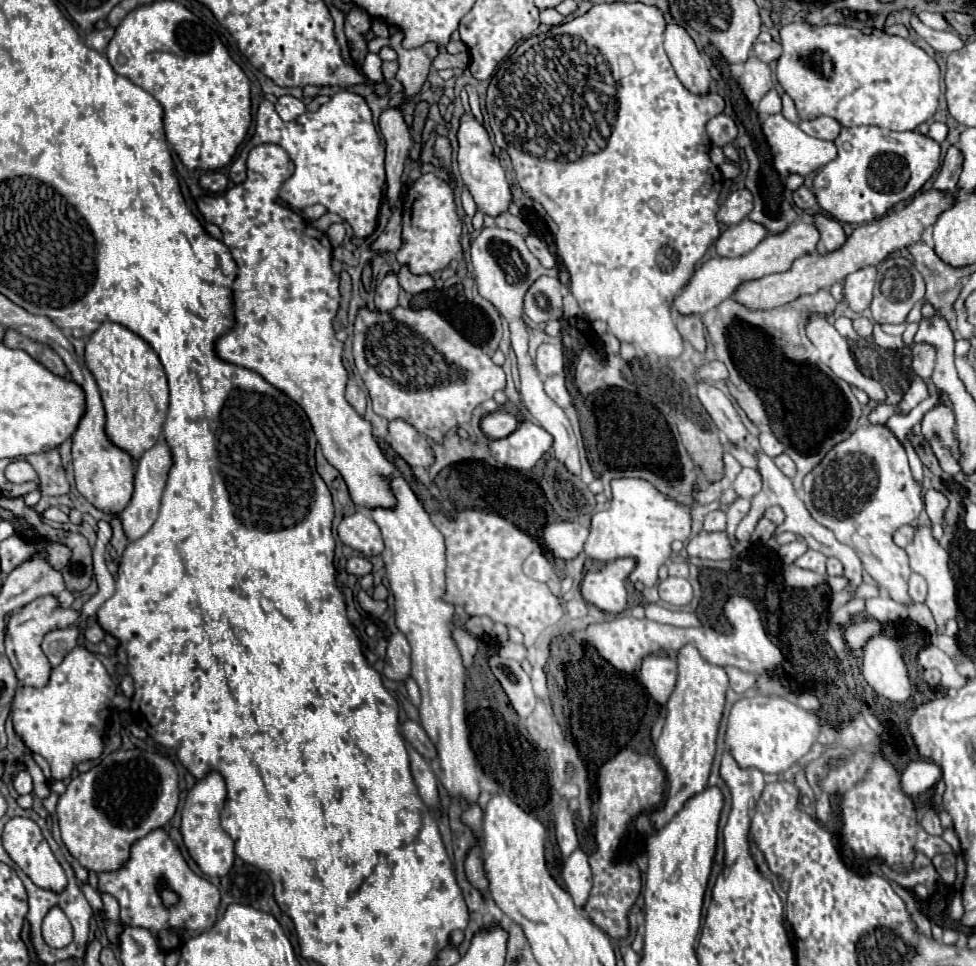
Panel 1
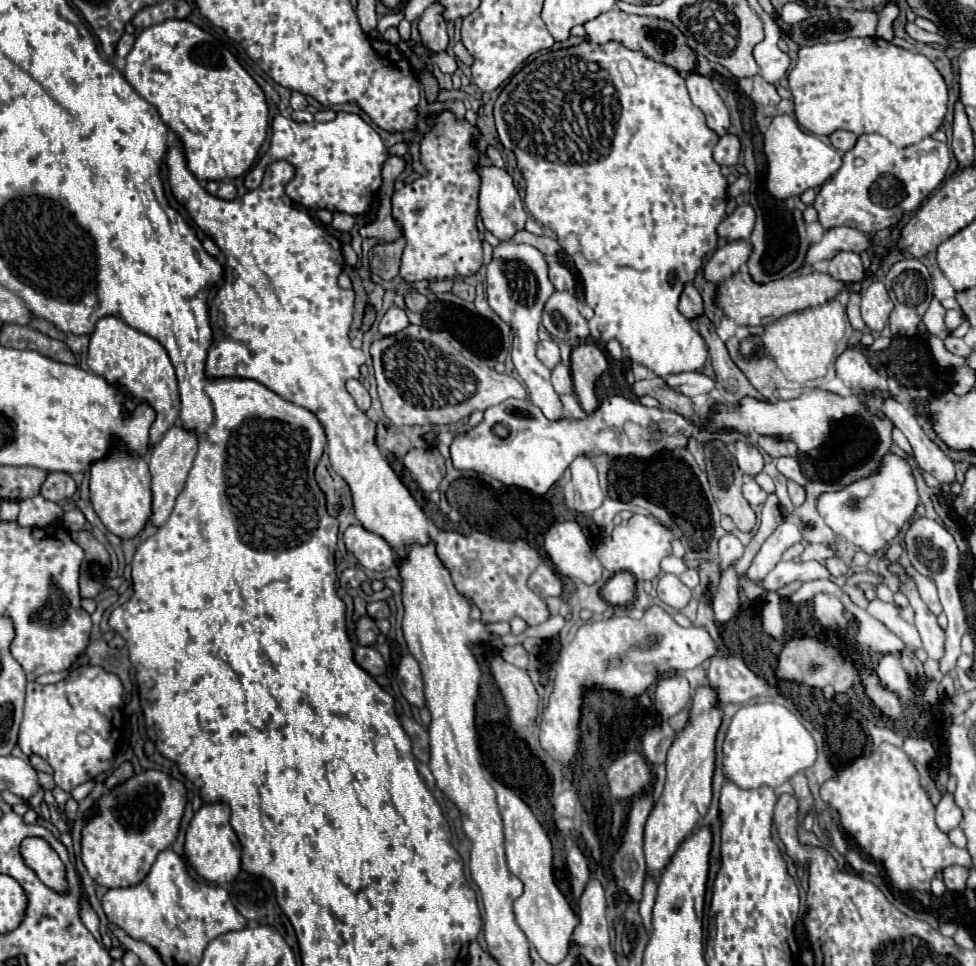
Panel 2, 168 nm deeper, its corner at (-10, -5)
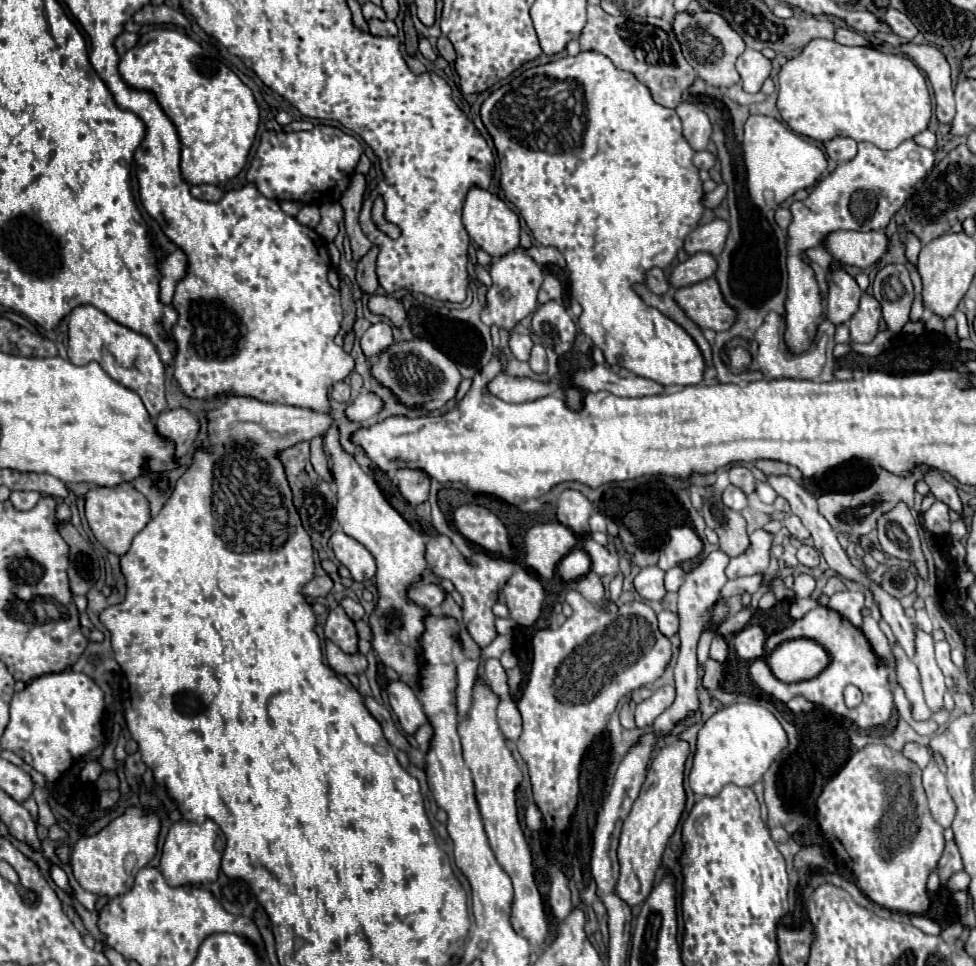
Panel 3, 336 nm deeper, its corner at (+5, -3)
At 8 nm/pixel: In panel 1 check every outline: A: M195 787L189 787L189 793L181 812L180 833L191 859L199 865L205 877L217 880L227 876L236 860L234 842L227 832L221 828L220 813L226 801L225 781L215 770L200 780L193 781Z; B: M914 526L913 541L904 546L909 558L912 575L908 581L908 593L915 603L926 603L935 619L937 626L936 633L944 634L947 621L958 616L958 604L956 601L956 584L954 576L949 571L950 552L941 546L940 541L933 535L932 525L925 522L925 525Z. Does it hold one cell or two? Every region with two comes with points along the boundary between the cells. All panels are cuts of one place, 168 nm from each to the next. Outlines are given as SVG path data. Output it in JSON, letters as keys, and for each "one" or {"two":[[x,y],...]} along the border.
{"A":"one","B":{"two":[[912,572],[918,573],[927,584],[926,602]]}}

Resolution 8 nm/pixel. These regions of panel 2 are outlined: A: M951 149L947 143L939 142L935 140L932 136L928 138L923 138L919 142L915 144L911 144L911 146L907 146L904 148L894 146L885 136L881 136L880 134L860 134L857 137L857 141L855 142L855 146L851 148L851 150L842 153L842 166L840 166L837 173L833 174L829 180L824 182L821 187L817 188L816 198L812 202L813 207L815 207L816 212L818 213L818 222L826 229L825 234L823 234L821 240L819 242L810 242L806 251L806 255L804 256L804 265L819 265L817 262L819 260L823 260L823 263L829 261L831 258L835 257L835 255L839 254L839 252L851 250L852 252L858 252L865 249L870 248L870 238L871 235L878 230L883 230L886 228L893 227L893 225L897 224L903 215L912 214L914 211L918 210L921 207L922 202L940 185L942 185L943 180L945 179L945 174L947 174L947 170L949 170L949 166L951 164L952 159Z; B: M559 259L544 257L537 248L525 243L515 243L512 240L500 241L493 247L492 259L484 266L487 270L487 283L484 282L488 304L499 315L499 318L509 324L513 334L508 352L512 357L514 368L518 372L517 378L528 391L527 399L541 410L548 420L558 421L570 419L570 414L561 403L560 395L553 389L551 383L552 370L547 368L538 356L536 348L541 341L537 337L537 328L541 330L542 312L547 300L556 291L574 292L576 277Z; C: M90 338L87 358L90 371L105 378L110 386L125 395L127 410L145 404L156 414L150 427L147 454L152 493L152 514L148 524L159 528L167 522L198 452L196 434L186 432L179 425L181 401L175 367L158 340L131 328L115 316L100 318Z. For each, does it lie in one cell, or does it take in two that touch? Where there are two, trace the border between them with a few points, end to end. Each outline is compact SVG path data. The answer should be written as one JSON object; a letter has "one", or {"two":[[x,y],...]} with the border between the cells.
{"A":{"two":[[826,229],[834,225],[846,225],[866,232],[870,236]]},"B":{"two":[[547,258],[547,276],[556,290]]},"C":{"two":[[178,424],[173,425],[149,452]]}}

